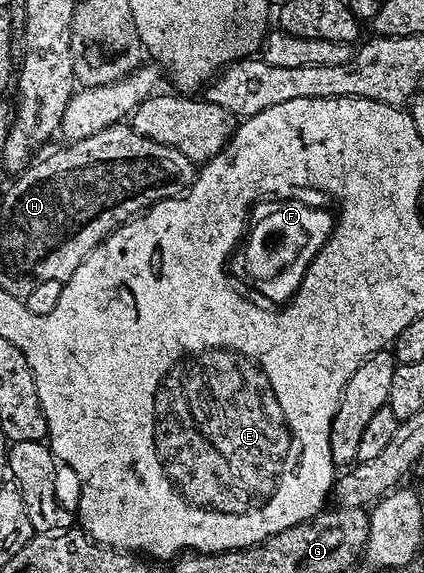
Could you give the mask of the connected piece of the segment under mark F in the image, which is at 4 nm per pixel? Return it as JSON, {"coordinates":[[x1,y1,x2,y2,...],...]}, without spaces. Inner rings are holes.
{"coordinates":[[286,188,286,192,258,192,246,208,242,208,242,220,238,220,238,236,234,236,234,244,226,248,226,256,222,256,223,280,226,280,226,288,242,300,242,304,252,302,260,305,269,312,275,311,276,306,281,305,282,287,285,284,296,286,306,284,306,276,310,276,310,268,318,264,318,256,330,248,326,241,327,235,338,236,338,231,333,227,336,222,342,221,342,200,334,196,334,192,326,192,326,188]]}

